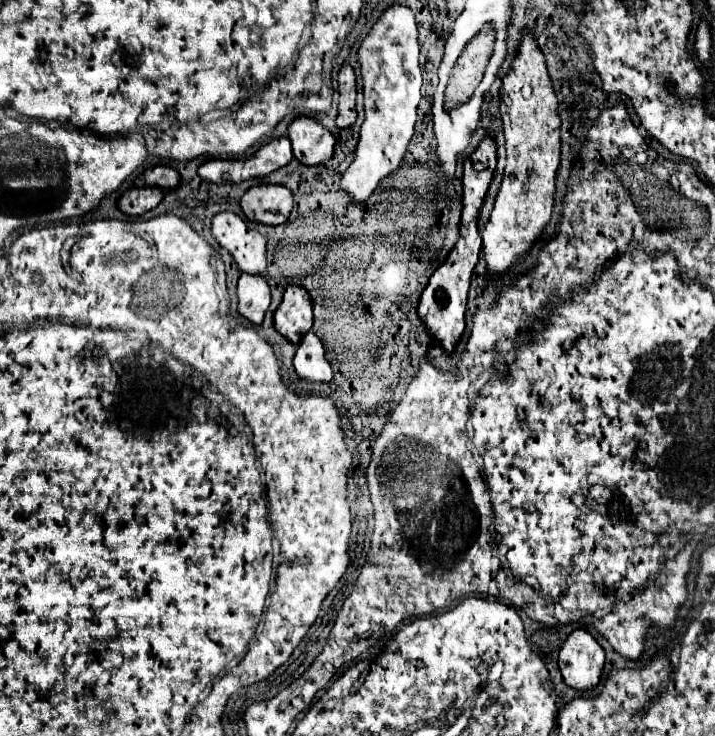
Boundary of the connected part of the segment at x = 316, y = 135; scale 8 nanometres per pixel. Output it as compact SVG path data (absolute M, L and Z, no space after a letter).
M301 115L289 125L289 139L295 159L303 165L321 165L333 155L335 137L311 117Z

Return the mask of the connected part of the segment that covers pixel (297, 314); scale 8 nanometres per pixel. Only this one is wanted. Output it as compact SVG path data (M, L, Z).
M291 285L285 289L283 301L277 307L275 315L275 329L293 345L303 339L303 335L311 329L313 325L313 315L311 315L311 299L303 287Z

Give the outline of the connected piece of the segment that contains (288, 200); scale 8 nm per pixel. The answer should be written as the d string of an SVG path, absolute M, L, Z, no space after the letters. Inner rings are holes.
M257 185L241 197L241 209L247 219L261 225L281 225L287 221L293 197L281 185Z

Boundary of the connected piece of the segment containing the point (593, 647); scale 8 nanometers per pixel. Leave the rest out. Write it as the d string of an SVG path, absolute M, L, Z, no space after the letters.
M575 629L559 651L559 671L563 681L579 691L597 687L605 663L603 647L587 633L587 629Z

